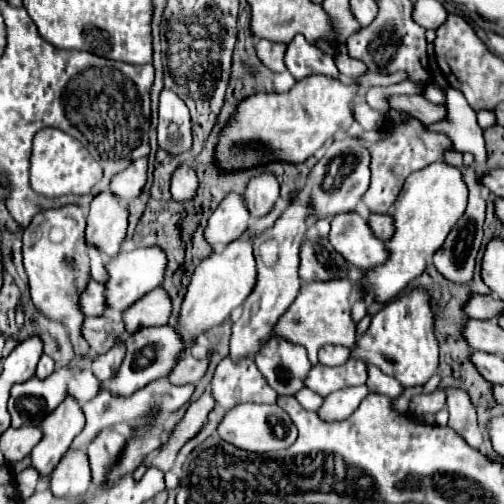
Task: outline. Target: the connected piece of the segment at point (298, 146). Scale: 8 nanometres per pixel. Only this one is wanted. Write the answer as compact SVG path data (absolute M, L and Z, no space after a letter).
M322 76L302 78L288 92L252 94L236 106L232 118L222 126L216 142L216 154L230 154L236 144L262 142L268 150L278 152L278 162L302 164L338 130L344 128L348 132L352 128L354 96L356 84L344 86L340 80Z

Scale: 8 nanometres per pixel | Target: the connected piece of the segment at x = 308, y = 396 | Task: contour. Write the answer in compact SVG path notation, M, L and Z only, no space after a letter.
M310 388L300 390L300 394L296 394L296 400L298 400L304 408L308 408L308 410L318 410L318 406L322 406L322 402L324 402L324 398L322 398L320 394L312 392Z

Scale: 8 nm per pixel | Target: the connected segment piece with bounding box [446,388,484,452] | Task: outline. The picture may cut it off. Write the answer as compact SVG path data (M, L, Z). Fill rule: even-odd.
M448 390L448 398L446 398L446 406L448 406L448 412L450 412L450 420L448 420L448 426L452 430L456 430L466 442L470 448L474 450L482 450L482 442L484 442L484 436L482 432L478 430L478 422L476 422L476 410L474 406L470 404L470 398L464 390Z

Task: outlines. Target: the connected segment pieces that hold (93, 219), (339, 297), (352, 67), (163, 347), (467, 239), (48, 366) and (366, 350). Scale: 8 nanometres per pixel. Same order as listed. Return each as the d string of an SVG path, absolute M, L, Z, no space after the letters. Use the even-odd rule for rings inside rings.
M100 192L88 212L86 244L98 248L108 258L118 254L120 242L126 236L128 210L114 198L112 192Z
M348 278L330 282L310 282L310 284L304 282L294 304L276 322L272 338L284 338L288 342L304 346L308 350L310 360L312 356L316 360L318 350L326 344L342 344L352 348L356 340L356 324L350 318L350 294L352 294L352 282ZM312 316L324 316L324 318L312 318Z
M342 44L338 46L338 54L334 56L334 60L336 60L336 66L338 66L340 74L346 74L346 76L350 76L350 78L360 76L360 74L366 72L366 64L360 62L360 60L350 58L348 52L346 52L346 46L342 46Z
M172 326L142 328L136 334L124 334L124 342L126 342L126 356L116 374L110 380L100 382L100 392L110 392L112 396L132 396L136 390L148 386L150 382L164 378L170 372L176 354L184 348L180 336L174 332Z
M444 150L442 154L442 160L450 166L456 166L460 172L462 172L462 178L468 186L468 208L464 212L464 216L456 222L456 226L450 230L446 242L438 248L438 252L434 254L434 266L452 282L456 284L462 284L462 282L468 282L472 280L472 274L474 274L474 260L476 260L476 254L480 250L480 244L482 244L482 226L484 226L484 212L486 212L486 202L482 198L482 188L478 186L476 182L476 172L474 168L470 166L464 166L462 164L462 154L456 152L456 150Z
M42 354L38 366L36 366L36 376L38 378L48 378L54 370L54 360L48 356L48 354Z
M412 290L406 296L388 302L370 322L370 328L358 342L354 356L366 358L384 374L396 378L402 388L424 386L438 368L438 344L434 338L434 320L424 290Z

